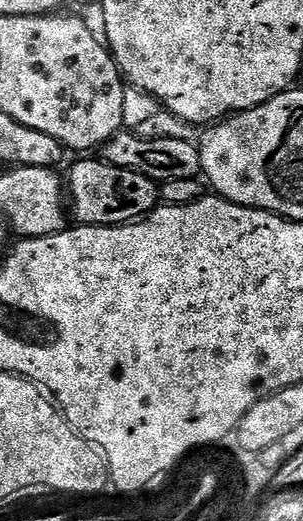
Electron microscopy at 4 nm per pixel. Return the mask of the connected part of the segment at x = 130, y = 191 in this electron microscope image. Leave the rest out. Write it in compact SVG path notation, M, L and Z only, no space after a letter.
M77 158L67 172L67 200L71 205L71 216L78 225L131 224L146 216L158 207L159 188L150 176L132 172L106 164L104 159Z

